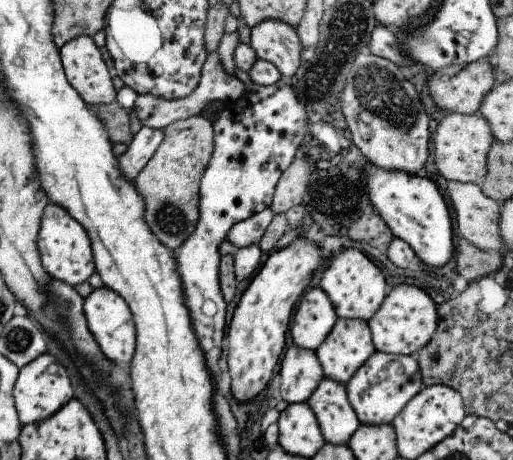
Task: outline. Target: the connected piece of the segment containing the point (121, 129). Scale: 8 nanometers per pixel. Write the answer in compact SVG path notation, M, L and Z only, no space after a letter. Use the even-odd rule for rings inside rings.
M115 99L109 104L89 105L87 108L96 119L100 120L112 144L128 145L134 135L129 128L128 109L121 107Z

